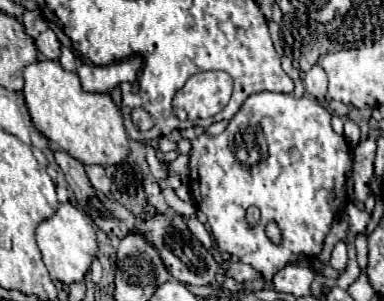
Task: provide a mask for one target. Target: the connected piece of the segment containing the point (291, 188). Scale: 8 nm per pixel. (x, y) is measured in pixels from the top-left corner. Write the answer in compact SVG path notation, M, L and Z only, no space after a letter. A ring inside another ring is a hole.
M255 93L251 95L239 113L231 119L229 127L221 135L199 135L191 147L191 195L199 211L205 213L217 247L229 255L237 255L241 263L247 263L263 273L263 279L271 283L273 275L287 263L297 263L301 257L313 259L321 253L325 235L331 223L341 213L339 197L335 189L343 189L347 171L351 169L351 149L341 135L331 129L331 113L319 105L311 95L295 99L285 93ZM257 205L261 219L255 227L245 221L245 209ZM275 221L283 233L281 245L273 245L265 235L265 225Z

